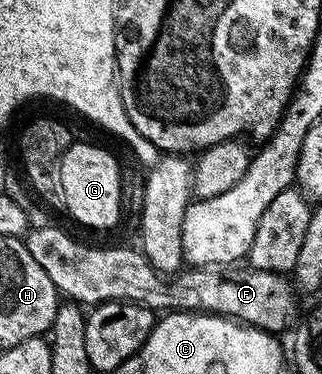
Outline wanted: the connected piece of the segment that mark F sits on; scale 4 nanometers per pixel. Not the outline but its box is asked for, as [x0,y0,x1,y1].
[26,226,298,335]

